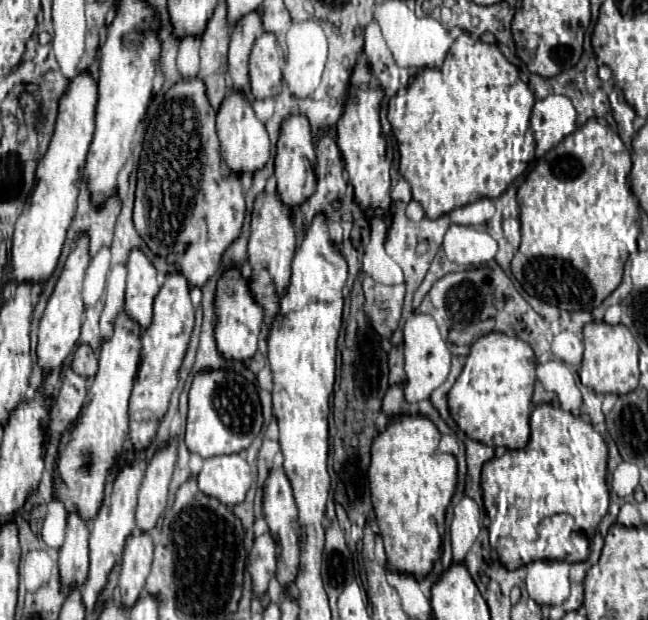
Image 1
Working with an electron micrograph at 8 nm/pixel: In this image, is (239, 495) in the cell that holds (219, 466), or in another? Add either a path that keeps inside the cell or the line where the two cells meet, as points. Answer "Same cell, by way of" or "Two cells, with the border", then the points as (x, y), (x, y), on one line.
Same cell, by way of (230, 478)

